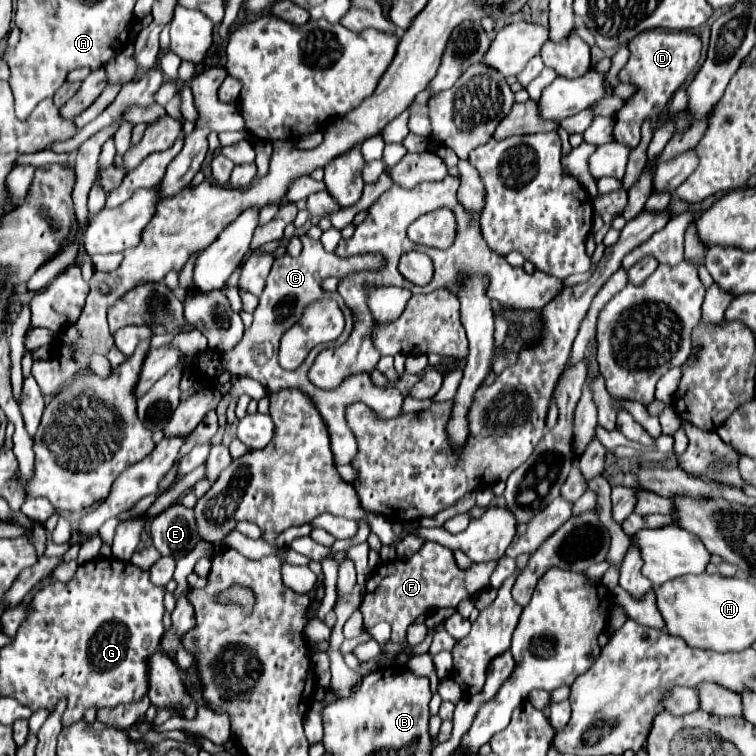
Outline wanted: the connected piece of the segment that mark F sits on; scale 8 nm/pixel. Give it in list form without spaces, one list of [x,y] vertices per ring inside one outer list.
[[[424,542],[424,546],[410,560],[378,566],[370,574],[362,600],[364,626],[372,628],[378,622],[388,622],[392,626],[392,642],[404,642],[408,624],[412,624],[426,610],[456,608],[464,598],[472,598],[488,588],[494,566],[496,562],[482,562],[472,564],[470,570],[460,570],[450,548],[440,546],[438,542]]]

